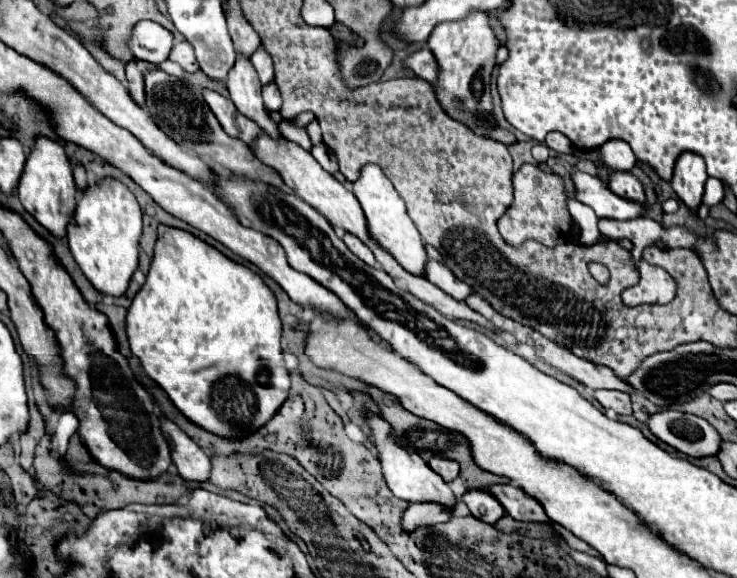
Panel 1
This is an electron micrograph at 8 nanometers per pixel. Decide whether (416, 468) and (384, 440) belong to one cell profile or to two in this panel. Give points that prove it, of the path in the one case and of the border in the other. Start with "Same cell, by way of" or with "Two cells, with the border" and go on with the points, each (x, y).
Same cell, by way of (397, 462)

